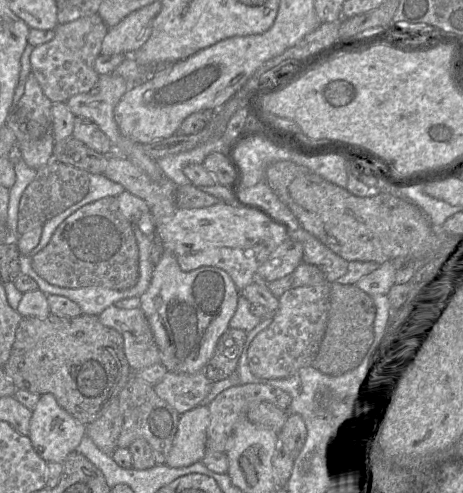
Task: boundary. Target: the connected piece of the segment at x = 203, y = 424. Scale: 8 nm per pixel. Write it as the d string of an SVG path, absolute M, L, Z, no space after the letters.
M205 405L180 415L178 430L165 465L170 468L183 468L201 462L207 450L209 422L209 409Z

